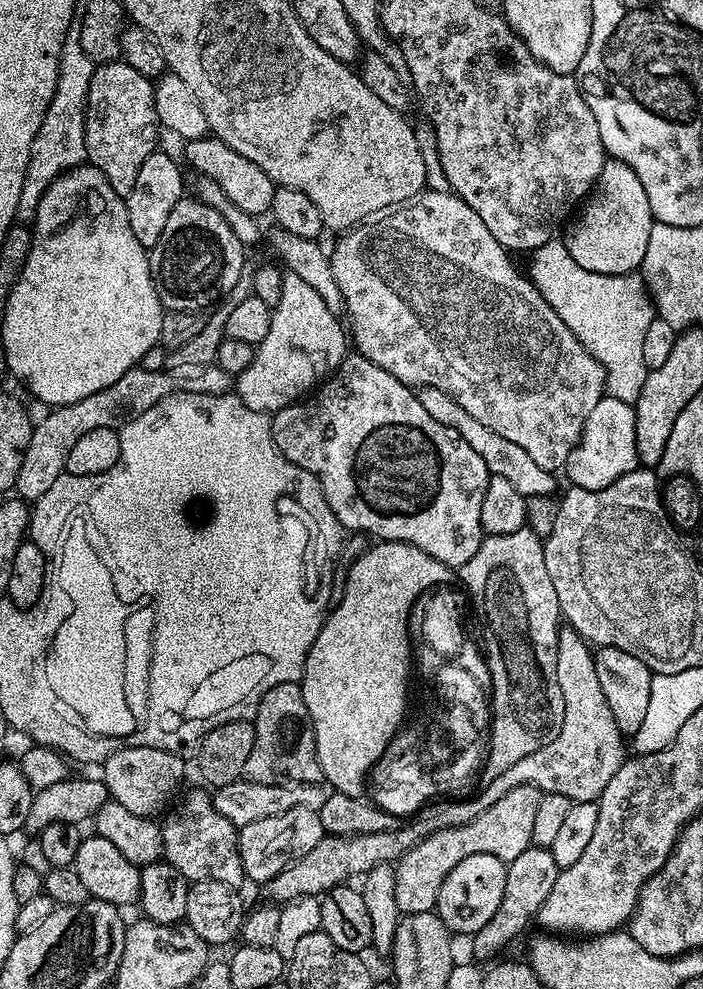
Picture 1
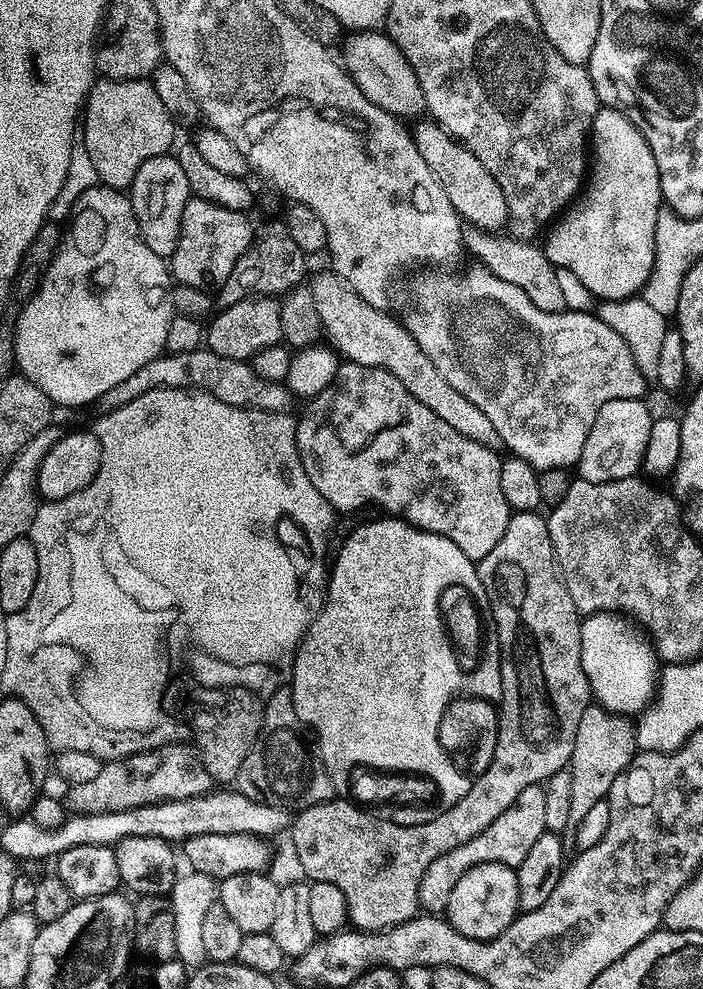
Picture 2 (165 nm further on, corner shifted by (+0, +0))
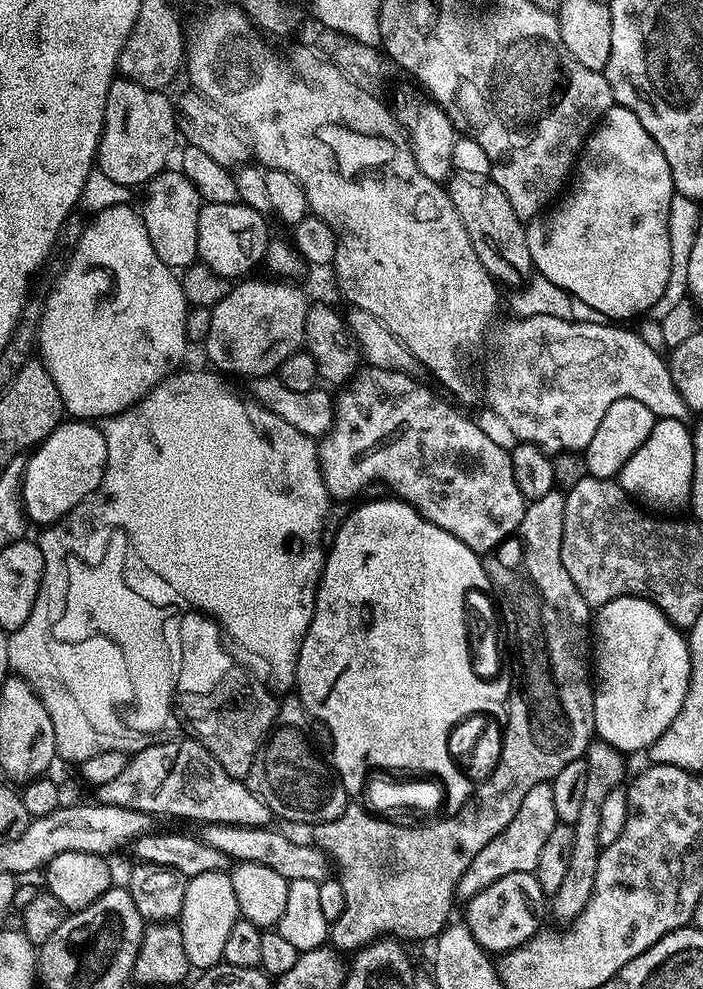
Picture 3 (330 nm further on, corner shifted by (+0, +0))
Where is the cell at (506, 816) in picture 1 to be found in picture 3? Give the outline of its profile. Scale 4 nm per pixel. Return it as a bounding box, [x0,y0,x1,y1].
[456,783,558,902]

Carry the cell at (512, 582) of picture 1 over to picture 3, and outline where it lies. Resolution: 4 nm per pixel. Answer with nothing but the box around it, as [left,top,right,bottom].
[311,490,596,953]

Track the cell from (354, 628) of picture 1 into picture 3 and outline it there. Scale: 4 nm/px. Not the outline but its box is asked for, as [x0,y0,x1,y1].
[294,498,508,813]

